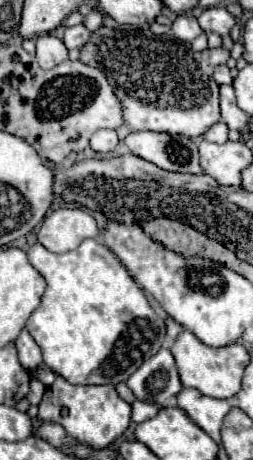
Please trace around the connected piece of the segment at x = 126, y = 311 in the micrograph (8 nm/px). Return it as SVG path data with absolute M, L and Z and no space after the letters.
M83 240L79 248L55 254L43 244L33 244L27 252L29 264L45 278L47 288L41 306L27 320L27 330L43 352L43 362L71 384L121 384L151 356L165 340L165 322L155 312L143 290L129 276L117 256L99 240Z

